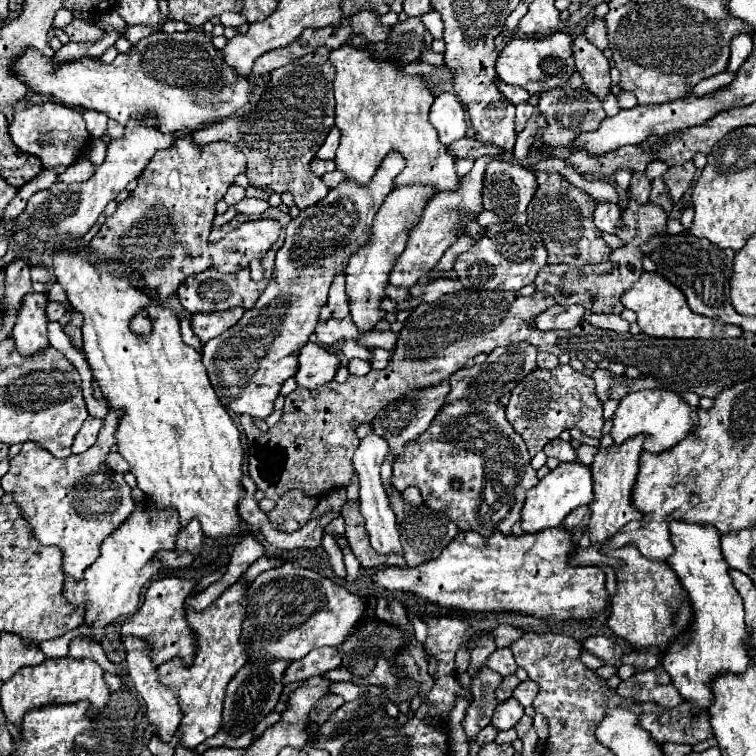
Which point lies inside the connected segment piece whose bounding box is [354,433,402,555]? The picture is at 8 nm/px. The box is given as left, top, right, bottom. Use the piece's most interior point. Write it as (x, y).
(380, 522)

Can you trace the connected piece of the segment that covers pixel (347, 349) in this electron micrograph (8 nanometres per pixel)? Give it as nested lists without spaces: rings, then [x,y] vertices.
[[[356,339],[346,341],[346,343],[344,343],[344,347],[342,347],[342,353],[344,353],[344,357],[346,357],[346,359],[354,359],[354,357],[364,359],[364,361],[368,361],[368,359],[370,359],[370,355],[368,355],[368,347],[360,347],[360,345],[356,343]]]

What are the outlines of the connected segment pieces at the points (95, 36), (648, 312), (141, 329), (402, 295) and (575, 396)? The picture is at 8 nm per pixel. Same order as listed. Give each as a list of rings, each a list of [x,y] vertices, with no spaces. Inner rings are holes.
[[[74,19],[68,27],[64,27],[64,31],[70,37],[70,41],[82,41],[82,43],[96,43],[104,35],[104,31],[98,25],[84,19]]]
[[[644,271],[642,277],[632,285],[630,291],[626,291],[626,295],[622,295],[622,305],[626,309],[632,309],[638,315],[638,325],[642,329],[642,333],[650,335],[650,337],[680,337],[680,339],[724,339],[724,337],[740,337],[744,335],[744,331],[736,325],[726,325],[714,319],[708,319],[704,315],[694,313],[686,299],[684,293],[668,283],[668,279],[664,279],[660,273],[650,273]]]
[[[140,311],[136,315],[136,319],[130,321],[130,329],[134,333],[150,333],[152,331],[152,323],[148,323],[148,321],[152,321],[152,317],[148,315],[148,311]]]
[[[388,285],[386,287],[386,297],[388,299],[392,299],[392,301],[396,301],[396,303],[400,303],[400,301],[408,301],[408,289],[402,289],[402,287],[392,287],[392,285]]]
[[[558,365],[554,369],[536,367],[532,373],[524,377],[522,383],[514,387],[510,393],[510,401],[506,405],[506,419],[514,427],[514,431],[526,441],[530,455],[534,457],[544,445],[556,439],[564,429],[578,427],[588,437],[602,437],[602,401],[596,397],[594,379],[586,373],[574,371],[570,365]]]

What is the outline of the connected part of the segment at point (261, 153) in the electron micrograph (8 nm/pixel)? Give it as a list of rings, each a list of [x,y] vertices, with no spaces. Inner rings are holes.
[[[316,47],[312,53],[278,67],[270,73],[266,93],[260,97],[252,113],[240,119],[224,119],[216,125],[208,125],[200,131],[192,131],[190,137],[198,145],[226,141],[246,151],[246,177],[252,187],[274,191],[278,195],[292,193],[298,209],[306,209],[330,191],[320,177],[314,177],[308,169],[318,147],[324,143],[334,123],[334,95],[332,83],[336,71],[330,63],[330,51]]]

